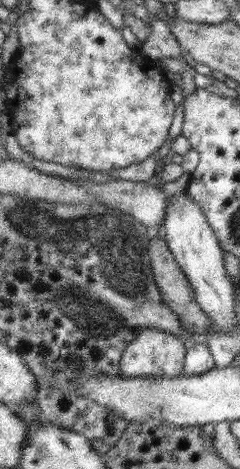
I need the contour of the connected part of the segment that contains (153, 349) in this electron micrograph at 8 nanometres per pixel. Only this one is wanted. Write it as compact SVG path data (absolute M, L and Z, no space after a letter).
M141 330L125 347L120 355L118 370L126 377L174 378L183 374L184 343L168 331Z

